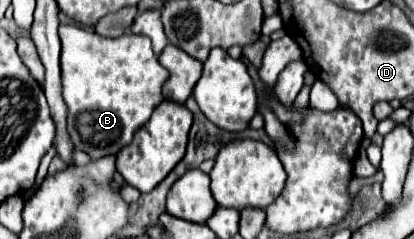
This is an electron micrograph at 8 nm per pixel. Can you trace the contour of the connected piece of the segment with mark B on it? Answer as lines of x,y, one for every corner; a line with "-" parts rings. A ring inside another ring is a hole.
59,25
59,39
63,45
61,83
67,105
67,133
75,149
85,151
91,159
117,155
163,101
161,87
169,73
159,65
149,37
127,33
107,39
77,25

